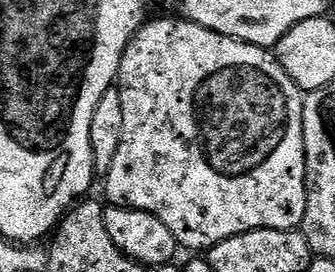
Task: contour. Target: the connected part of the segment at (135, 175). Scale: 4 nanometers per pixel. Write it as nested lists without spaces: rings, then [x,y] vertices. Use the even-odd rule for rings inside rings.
[[[157,18],[146,21],[141,29],[137,31],[131,41],[127,44],[127,48],[121,57],[121,70],[117,73],[116,85],[121,92],[123,100],[123,140],[119,144],[119,153],[115,156],[115,161],[111,163],[108,174],[104,175],[105,194],[108,205],[111,206],[127,206],[130,210],[138,210],[139,212],[147,212],[151,216],[155,216],[159,220],[163,220],[163,224],[167,224],[167,228],[171,228],[171,236],[175,236],[178,247],[185,246],[189,252],[207,252],[215,244],[219,244],[223,240],[231,240],[231,236],[239,236],[243,232],[251,232],[252,230],[296,230],[301,225],[301,221],[305,218],[307,212],[307,188],[305,187],[305,129],[303,128],[303,112],[305,111],[305,100],[303,92],[291,80],[291,76],[287,76],[287,72],[277,61],[276,57],[268,49],[260,46],[253,46],[250,42],[240,42],[237,38],[228,38],[214,30],[203,28],[199,24],[181,18]]]

